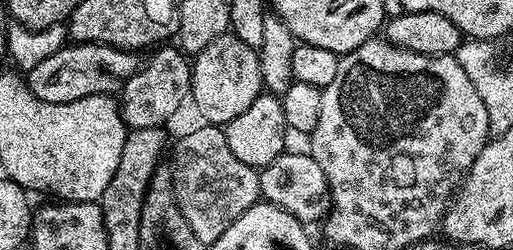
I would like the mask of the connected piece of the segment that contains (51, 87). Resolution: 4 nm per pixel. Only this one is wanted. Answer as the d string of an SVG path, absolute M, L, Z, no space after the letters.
M72 42L26 72L28 88L34 94L34 98L55 104L78 102L78 98L116 94L137 72L136 56L135 51L127 48L115 48L109 44Z

